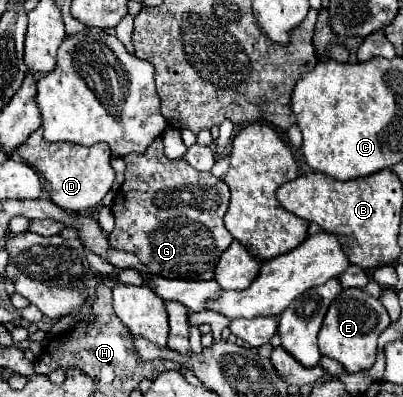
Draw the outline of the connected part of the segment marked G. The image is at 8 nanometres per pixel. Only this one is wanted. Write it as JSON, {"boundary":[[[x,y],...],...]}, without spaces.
{"boundary":[[[157,138],[143,154],[127,154],[125,182],[113,204],[115,230],[109,242],[117,250],[133,252],[155,274],[165,278],[211,280],[219,256],[233,242],[223,226],[229,188],[211,172],[197,172],[187,162],[167,160]]]}

